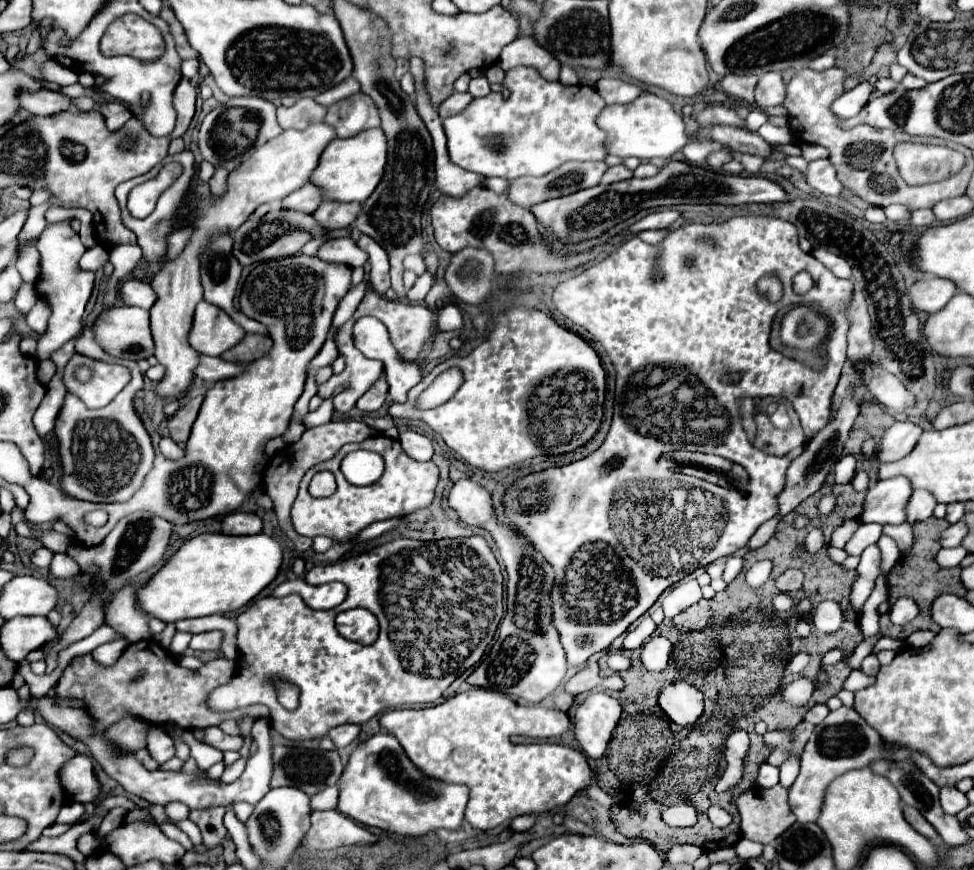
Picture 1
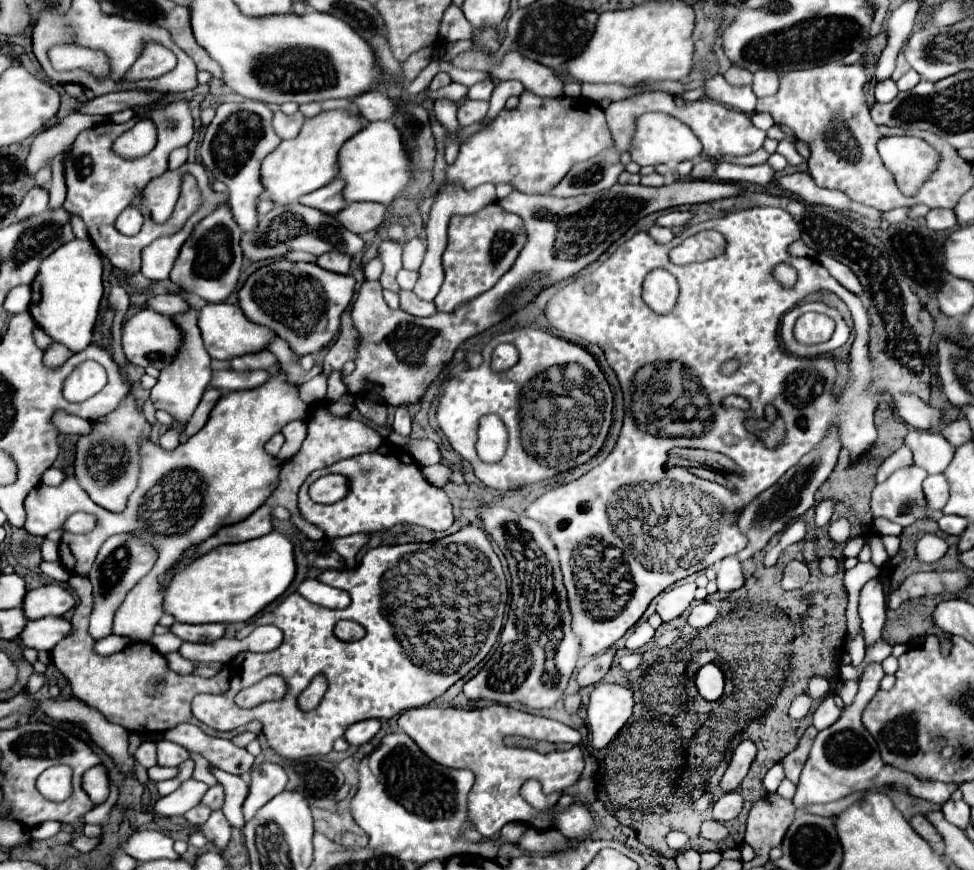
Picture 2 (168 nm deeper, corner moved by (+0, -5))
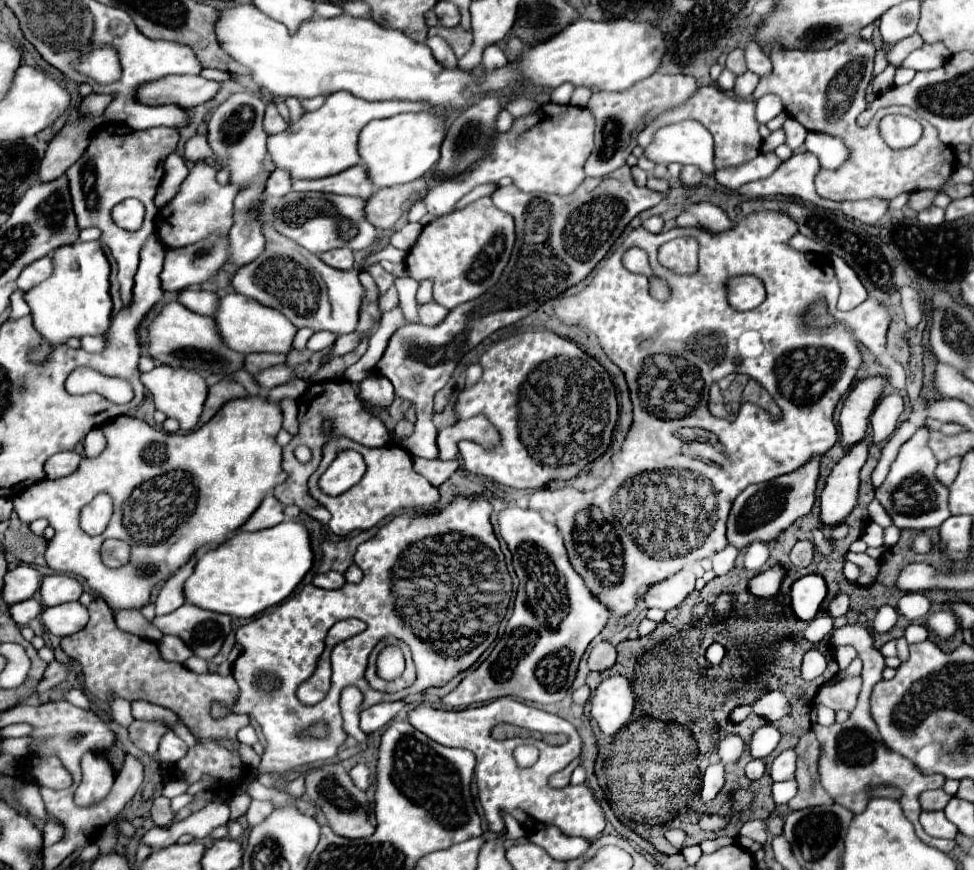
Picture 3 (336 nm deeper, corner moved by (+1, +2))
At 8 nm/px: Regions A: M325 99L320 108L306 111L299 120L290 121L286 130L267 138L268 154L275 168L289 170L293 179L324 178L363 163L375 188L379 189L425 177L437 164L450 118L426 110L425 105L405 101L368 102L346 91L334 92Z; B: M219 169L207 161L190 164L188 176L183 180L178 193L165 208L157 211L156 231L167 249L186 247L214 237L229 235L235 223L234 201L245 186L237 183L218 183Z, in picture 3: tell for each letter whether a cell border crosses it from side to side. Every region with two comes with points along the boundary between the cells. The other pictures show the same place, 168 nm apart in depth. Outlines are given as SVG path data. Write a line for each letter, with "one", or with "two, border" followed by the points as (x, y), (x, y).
A: two, border (425, 110), (403, 112), (370, 121), (358, 134), (358, 152), (361, 162)
B: one

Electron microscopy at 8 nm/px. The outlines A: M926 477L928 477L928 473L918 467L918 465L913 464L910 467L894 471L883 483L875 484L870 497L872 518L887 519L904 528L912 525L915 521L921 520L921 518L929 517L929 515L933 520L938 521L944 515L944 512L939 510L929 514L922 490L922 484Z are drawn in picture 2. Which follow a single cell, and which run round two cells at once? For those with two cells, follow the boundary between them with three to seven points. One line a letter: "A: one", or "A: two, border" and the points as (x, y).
A: one

